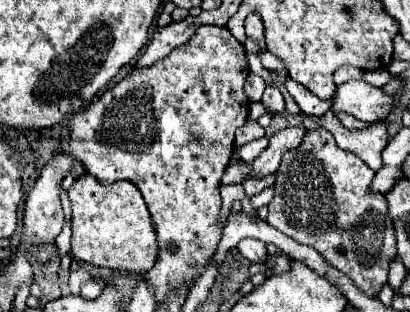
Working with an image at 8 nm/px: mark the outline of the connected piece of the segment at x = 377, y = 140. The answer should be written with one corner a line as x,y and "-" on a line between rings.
331,110
323,116
317,118
317,124
325,130
329,130
333,134
333,138
337,140
339,148
343,150
349,150
349,152
355,152
369,168
373,168
375,172
383,166
381,162
381,152
383,148
387,146
389,142
389,136
387,136
387,122
381,120
381,122
375,122
375,124
369,124
367,128
345,128
341,124
341,120
331,114

